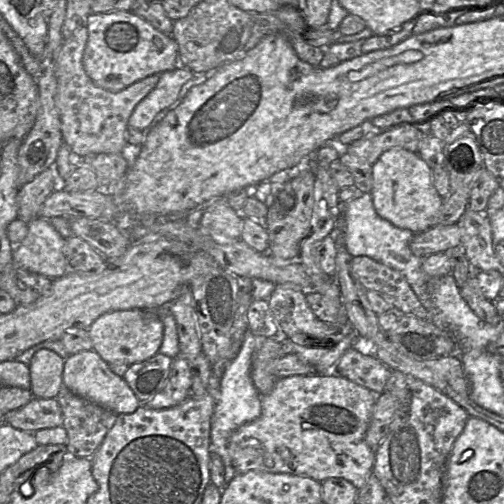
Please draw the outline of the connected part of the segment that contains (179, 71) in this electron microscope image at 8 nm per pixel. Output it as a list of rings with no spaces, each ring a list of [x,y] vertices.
[[[178,66],[160,74],[156,87],[135,107],[128,126],[143,130],[167,108],[180,103],[180,90],[194,76],[189,68]]]

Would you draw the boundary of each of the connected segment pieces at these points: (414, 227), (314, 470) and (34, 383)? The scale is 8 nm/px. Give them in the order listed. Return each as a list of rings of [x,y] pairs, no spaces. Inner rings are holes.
[[[403,148],[385,151],[372,164],[370,195],[377,214],[394,226],[413,233],[424,232],[438,224],[442,198],[432,183],[428,164],[416,153]]]
[[[334,370],[278,378],[270,393],[261,396],[261,415],[237,428],[231,435],[228,451],[237,474],[249,471],[290,473],[323,482],[341,477],[362,488],[375,463],[375,451],[366,442],[372,408],[377,395]]]
[[[41,349],[28,366],[33,397],[56,398],[63,386],[64,359],[52,350]]]

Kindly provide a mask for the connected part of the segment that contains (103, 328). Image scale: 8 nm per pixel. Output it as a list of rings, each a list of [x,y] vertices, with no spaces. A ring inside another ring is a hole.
[[[139,308],[107,312],[98,317],[88,328],[92,350],[108,364],[132,365],[159,353],[163,339],[163,321],[154,310]]]

